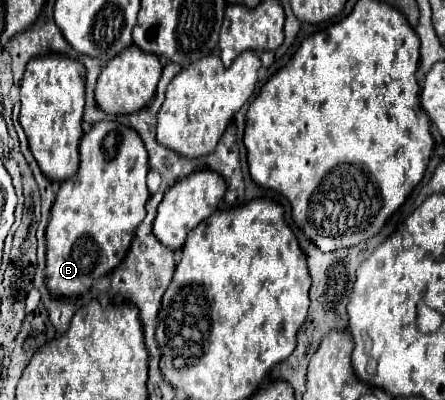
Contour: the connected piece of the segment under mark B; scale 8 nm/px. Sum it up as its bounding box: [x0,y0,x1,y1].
[46,121,150,297]

